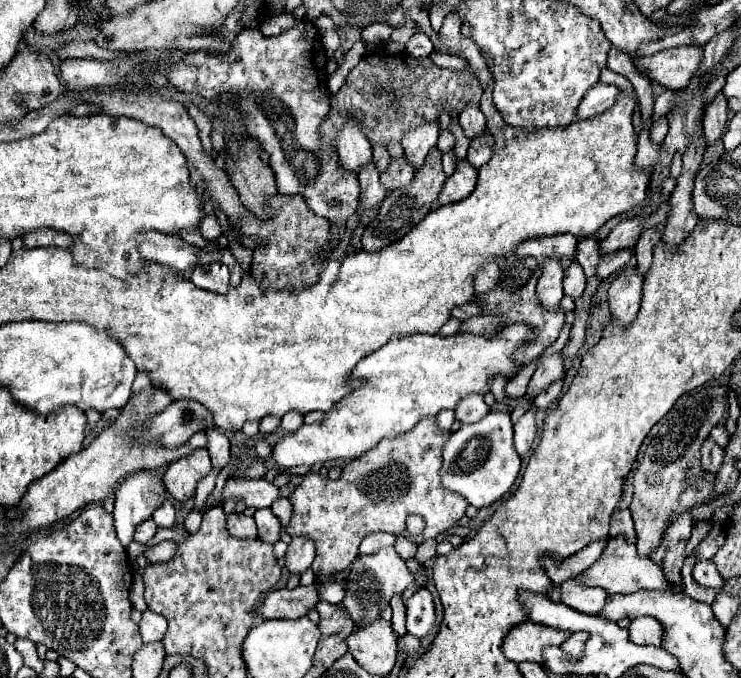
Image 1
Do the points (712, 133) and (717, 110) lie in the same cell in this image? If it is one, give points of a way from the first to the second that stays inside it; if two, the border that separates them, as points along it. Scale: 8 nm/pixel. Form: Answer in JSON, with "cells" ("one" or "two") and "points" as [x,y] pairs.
{"cells":"one","points":[[714,121]]}

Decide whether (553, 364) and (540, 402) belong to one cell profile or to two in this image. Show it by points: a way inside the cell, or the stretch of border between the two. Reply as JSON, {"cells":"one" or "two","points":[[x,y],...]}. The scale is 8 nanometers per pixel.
{"cells":"two","points":[[534,407],[533,400],[541,392],[543,392],[545,388],[548,388],[551,384],[553,384],[553,382],[556,382],[557,380],[562,380]]}

